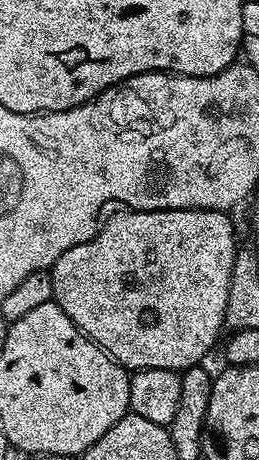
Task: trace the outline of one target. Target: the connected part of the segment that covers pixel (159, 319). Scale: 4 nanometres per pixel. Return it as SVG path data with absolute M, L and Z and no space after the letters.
M120 210L117 216L108 220L108 225L101 227L94 238L66 250L62 258L52 265L52 281L54 290L52 298L58 307L78 326L92 341L104 349L117 364L128 370L141 368L161 368L180 372L186 368L197 367L200 360L221 339L220 331L225 331L224 315L226 314L226 298L230 294L230 274L234 270L234 258L238 251L236 244L236 228L232 225L233 217L226 212L214 210L154 210L153 212L137 212Z

